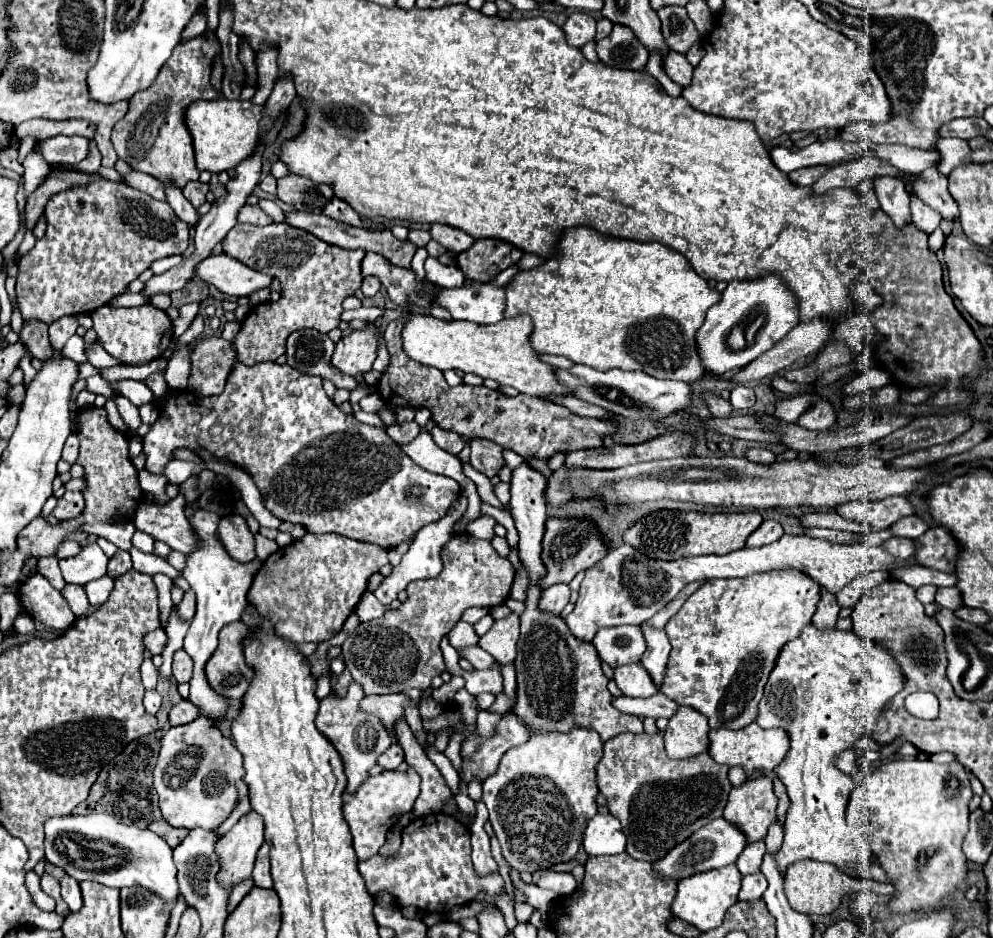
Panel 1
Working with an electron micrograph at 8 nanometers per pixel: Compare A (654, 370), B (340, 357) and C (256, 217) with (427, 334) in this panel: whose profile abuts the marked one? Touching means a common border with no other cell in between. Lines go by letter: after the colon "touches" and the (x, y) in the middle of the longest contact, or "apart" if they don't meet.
A: touches (530, 332)
B: apart
C: apart

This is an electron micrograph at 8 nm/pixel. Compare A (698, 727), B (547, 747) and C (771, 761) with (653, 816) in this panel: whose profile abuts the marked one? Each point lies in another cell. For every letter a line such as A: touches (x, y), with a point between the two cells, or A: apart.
A: touches (678, 758)
B: touches (596, 766)
C: touches (716, 761)

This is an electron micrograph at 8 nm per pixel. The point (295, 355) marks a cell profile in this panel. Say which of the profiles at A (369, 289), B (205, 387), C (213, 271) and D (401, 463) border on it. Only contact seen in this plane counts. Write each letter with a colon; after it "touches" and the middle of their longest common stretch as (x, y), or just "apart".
A: apart
B: apart
C: apart
D: touches (304, 373)

